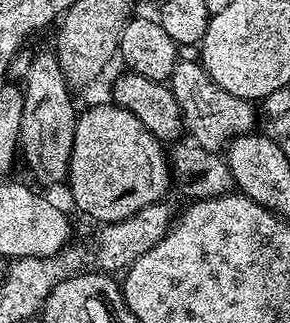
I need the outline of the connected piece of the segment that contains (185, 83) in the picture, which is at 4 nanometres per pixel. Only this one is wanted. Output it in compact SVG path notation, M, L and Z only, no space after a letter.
M177 60L170 78L170 88L178 101L187 136L196 141L198 147L206 147L206 151L220 153L228 142L257 128L258 113L252 110L255 109L253 102L230 95L230 91L222 91L222 87L210 79L199 60Z

